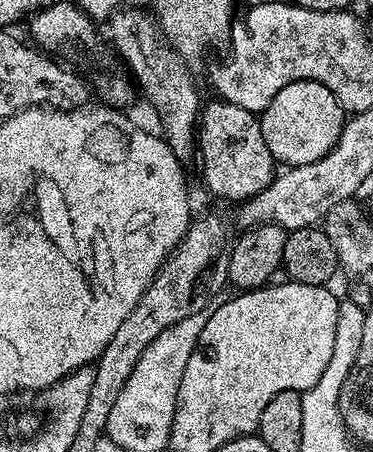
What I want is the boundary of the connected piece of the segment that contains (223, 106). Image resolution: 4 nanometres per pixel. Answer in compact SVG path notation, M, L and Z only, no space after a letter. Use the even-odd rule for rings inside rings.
M228 100L204 103L197 125L197 160L203 163L203 184L223 200L242 202L264 192L277 175L277 161L265 146L259 116Z

